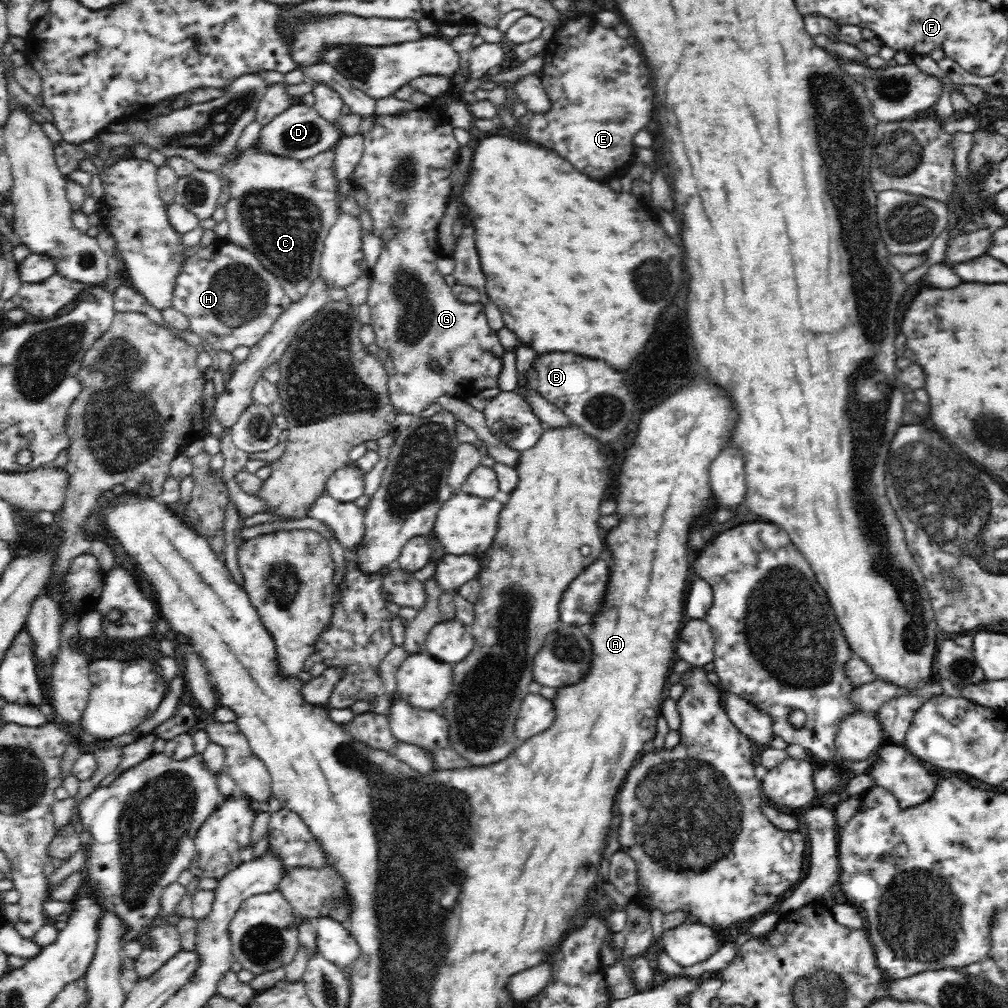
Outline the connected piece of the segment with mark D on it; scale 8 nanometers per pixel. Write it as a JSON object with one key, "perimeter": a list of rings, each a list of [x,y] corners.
{"perimeter":[[[301,102],[282,112],[280,116],[261,128],[257,144],[262,144],[262,151],[274,155],[304,160],[313,158],[336,147],[336,144],[343,138],[341,128],[337,122],[332,123],[320,116],[320,113],[311,106],[305,106]]]}

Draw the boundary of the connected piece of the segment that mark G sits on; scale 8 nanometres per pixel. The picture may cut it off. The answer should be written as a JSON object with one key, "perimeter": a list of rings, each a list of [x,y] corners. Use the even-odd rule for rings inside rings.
{"perimeter":[[[409,111],[401,115],[383,115],[376,116],[375,123],[369,133],[363,135],[364,140],[364,154],[358,166],[355,168],[356,186],[363,187],[367,192],[367,209],[371,219],[373,220],[373,229],[371,233],[373,236],[382,237],[386,228],[396,226],[398,232],[381,246],[381,253],[369,271],[370,290],[368,293],[367,304],[371,312],[371,321],[369,325],[374,329],[376,338],[375,344],[386,351],[388,356],[385,358],[385,369],[389,373],[389,397],[393,407],[397,409],[398,413],[408,413],[418,416],[442,395],[457,395],[461,399],[467,400],[470,396],[480,394],[484,388],[494,388],[497,386],[498,379],[500,379],[503,365],[503,354],[506,352],[504,346],[499,339],[496,330],[490,330],[490,326],[486,321],[486,314],[484,313],[484,306],[480,302],[474,304],[465,304],[458,301],[454,297],[454,292],[450,288],[450,280],[446,280],[446,275],[442,275],[436,269],[436,257],[440,255],[440,247],[438,244],[438,226],[442,221],[444,215],[444,208],[446,202],[450,199],[450,179],[447,174],[450,173],[450,168],[454,164],[454,159],[459,154],[459,143],[453,135],[453,128],[450,124],[444,124],[442,120],[436,120],[431,113],[424,111]]]}

